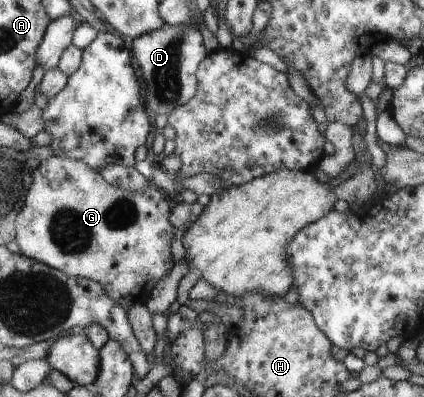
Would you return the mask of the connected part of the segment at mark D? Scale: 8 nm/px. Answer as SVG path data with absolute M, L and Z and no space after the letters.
M163 25L155 31L138 35L131 43L131 53L139 63L145 81L145 105L155 115L169 115L197 93L196 74L207 57L203 36L197 27Z

